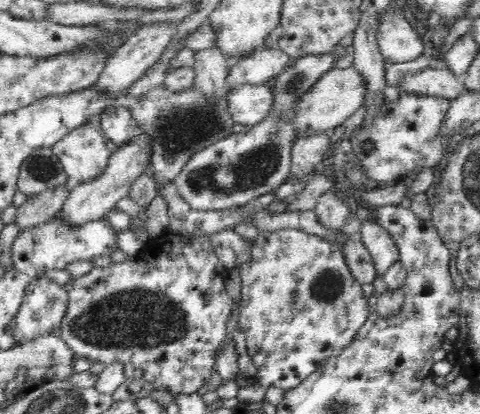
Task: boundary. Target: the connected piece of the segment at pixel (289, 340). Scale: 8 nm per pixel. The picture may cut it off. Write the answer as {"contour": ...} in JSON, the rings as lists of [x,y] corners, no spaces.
{"contour":[[[292,228],[260,231],[256,241],[251,246],[250,260],[244,262],[239,267],[239,274],[241,274],[242,289],[237,324],[238,328],[245,334],[246,349],[252,358],[253,364],[257,367],[255,383],[263,388],[275,387],[287,392],[295,387],[299,387],[309,376],[312,376],[318,371],[319,368],[324,368],[330,359],[334,359],[343,350],[346,350],[349,344],[353,342],[355,336],[357,336],[357,332],[367,322],[367,318],[369,318],[370,307],[367,303],[367,297],[363,296],[361,283],[357,282],[357,279],[355,279],[347,264],[342,246],[337,243],[331,243],[328,239],[321,238],[320,236],[309,234],[309,232]]]}

